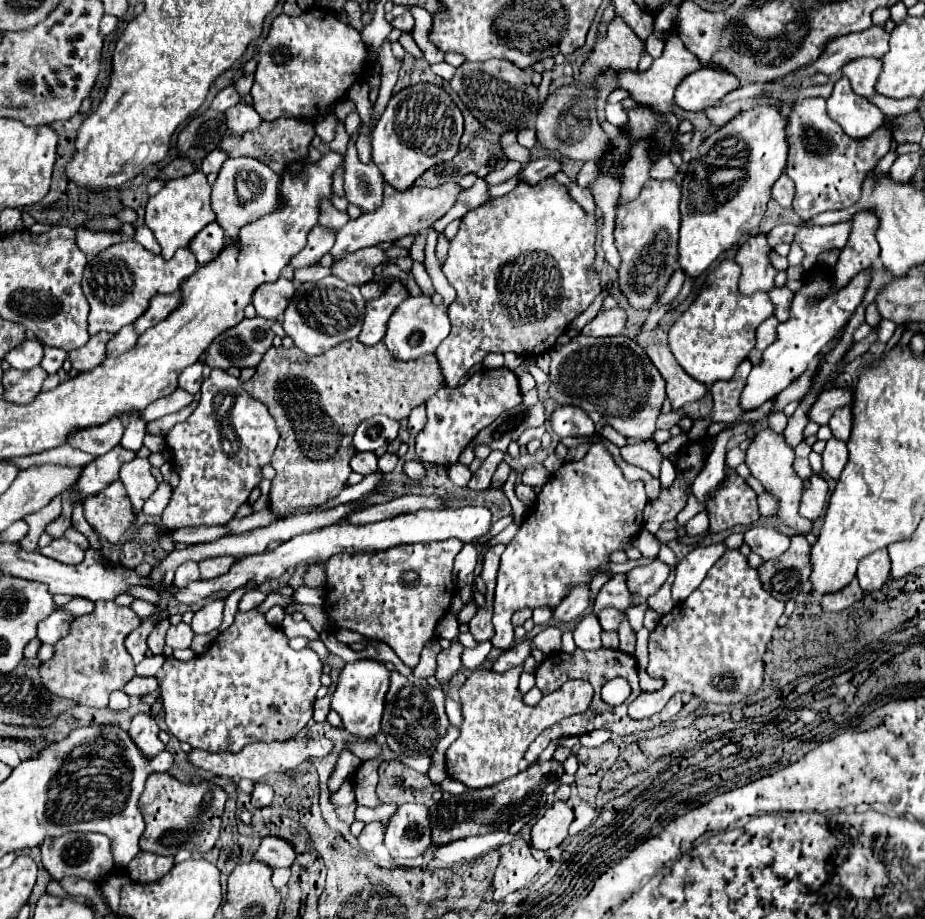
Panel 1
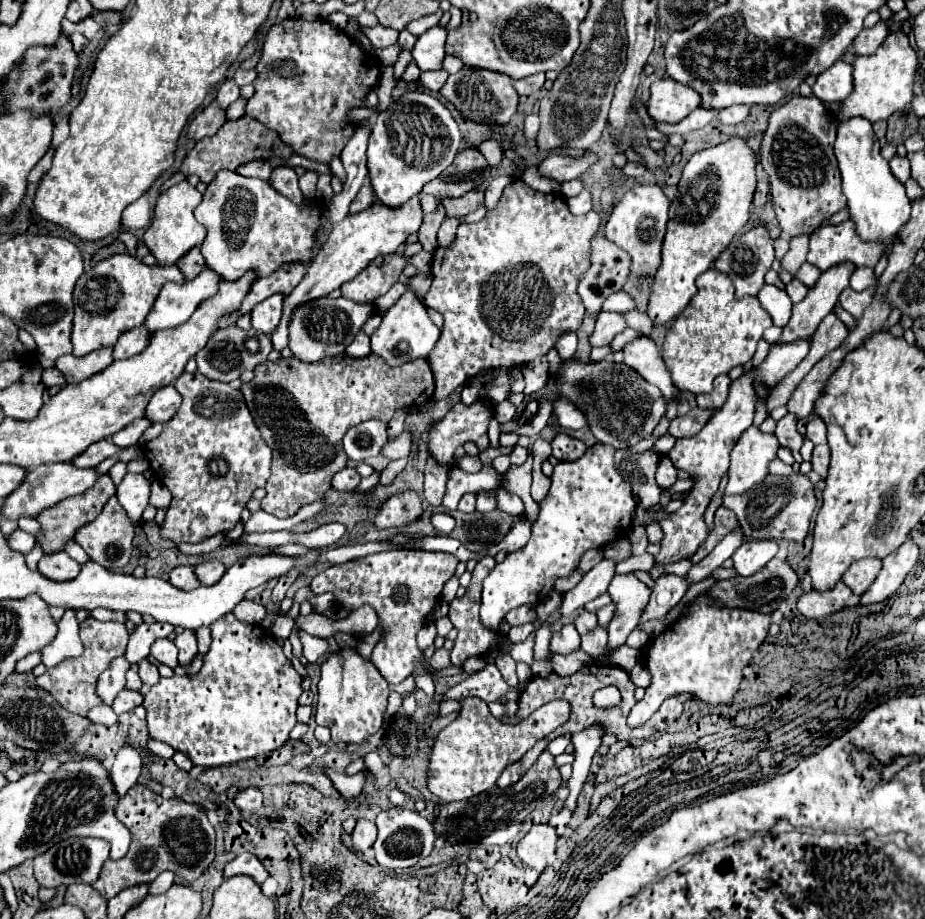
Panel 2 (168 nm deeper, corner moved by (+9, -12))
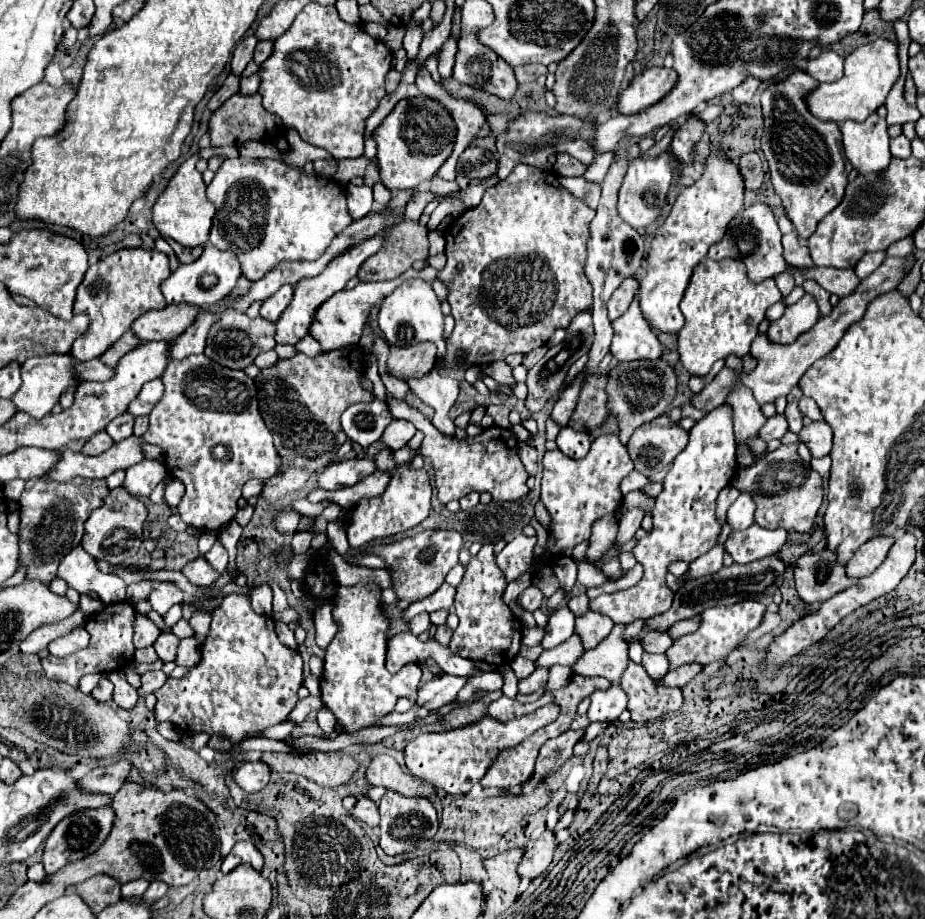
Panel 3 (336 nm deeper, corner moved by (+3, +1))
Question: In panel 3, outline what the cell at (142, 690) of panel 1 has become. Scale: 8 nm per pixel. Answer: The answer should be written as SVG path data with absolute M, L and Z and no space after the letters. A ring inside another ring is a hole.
M110 672L110 680L114 682L114 696L112 700L120 706L120 708L132 708L138 700L138 690L134 686L130 686L124 678L124 672Z

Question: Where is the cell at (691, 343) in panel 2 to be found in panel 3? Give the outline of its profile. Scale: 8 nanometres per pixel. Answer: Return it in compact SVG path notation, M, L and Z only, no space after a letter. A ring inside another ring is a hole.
M702 260L694 268L694 276L690 278L690 284L684 292L680 310L686 318L684 328L678 332L678 352L680 352L680 362L682 366L692 374L692 376L706 376L712 368L712 364L720 358L726 358L730 354L734 356L746 356L750 352L752 340L758 336L758 324L766 318L766 310L776 304L782 298L778 286L774 280L764 280L760 284L754 284L746 278L746 268L742 266L740 260L722 260L722 262L712 262L712 260Z

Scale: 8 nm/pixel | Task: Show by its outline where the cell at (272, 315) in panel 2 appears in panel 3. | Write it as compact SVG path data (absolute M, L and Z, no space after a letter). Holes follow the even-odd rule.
M284 284L274 296L270 296L262 302L260 316L270 322L276 322L280 318L280 314L286 310L286 306L290 304L290 300L292 300L292 286Z

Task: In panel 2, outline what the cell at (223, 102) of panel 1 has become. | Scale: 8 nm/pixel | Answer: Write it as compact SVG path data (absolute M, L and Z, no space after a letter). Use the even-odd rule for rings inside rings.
M226 79L226 81L222 83L222 87L220 87L216 99L218 99L218 103L226 109L232 101L238 99L238 95L240 95L240 89L238 89L236 81L234 81L234 79Z

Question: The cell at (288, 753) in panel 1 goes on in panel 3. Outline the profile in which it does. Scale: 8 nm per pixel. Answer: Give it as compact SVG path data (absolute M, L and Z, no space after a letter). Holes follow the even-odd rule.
M378 754L366 770L366 778L372 786L386 786L404 796L434 796L436 788L428 782L410 778L402 766L388 754Z

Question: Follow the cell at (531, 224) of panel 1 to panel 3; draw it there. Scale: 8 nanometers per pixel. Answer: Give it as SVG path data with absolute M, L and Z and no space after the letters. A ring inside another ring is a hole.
M518 164L506 180L486 190L476 208L468 208L452 220L452 224L442 230L448 262L438 272L438 280L448 288L448 302L456 326L446 340L446 354L438 370L462 368L464 364L490 364L516 352L528 354L544 346L556 328L566 328L578 312L590 310L592 288L582 268L592 218L594 210L562 188L556 172Z

